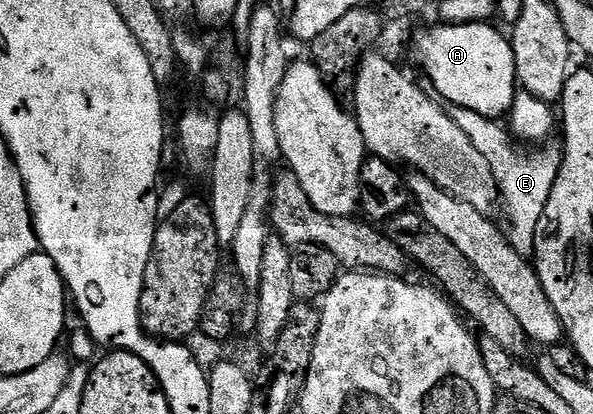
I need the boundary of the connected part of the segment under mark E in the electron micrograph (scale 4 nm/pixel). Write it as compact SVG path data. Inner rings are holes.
M448 106L447 113L458 128L470 138L470 144L478 148L486 164L490 164L490 172L500 187L502 210L508 213L506 237L509 244L523 258L531 259L535 255L534 236L538 228L538 220L542 220L542 212L546 212L546 200L550 200L550 188L554 188L554 180L560 171L561 151L532 150L527 154L515 146L513 135L504 132L501 123L494 118L478 116L478 112L470 112L466 108ZM513 142L513 143L512 143Z

